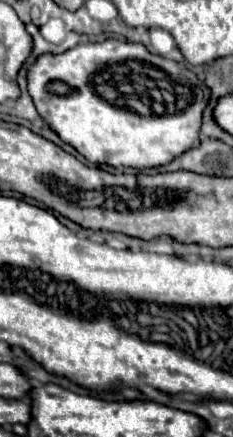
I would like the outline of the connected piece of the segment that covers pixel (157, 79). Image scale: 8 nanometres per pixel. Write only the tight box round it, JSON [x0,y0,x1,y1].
[27,38,209,168]

